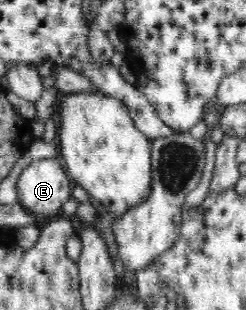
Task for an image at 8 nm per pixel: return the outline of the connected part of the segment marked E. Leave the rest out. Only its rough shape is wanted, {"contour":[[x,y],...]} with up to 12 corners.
{"contour":[[59,158],[34,160],[18,176],[18,202],[54,216],[73,198]]}

